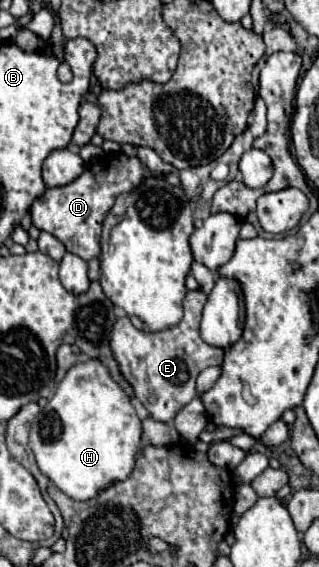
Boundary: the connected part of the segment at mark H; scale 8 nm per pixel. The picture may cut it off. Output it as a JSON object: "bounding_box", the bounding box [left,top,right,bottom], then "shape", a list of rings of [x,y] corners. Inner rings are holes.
{"bounding_box":[29,359,141,501],"shape":[[[99,359],[73,365],[53,399],[31,423],[29,445],[43,475],[73,501],[93,499],[113,483],[125,481],[141,443],[141,419],[129,395],[111,379]]]}

